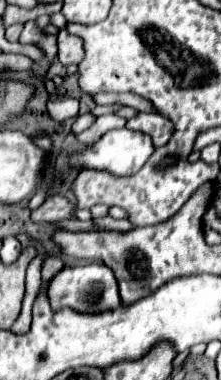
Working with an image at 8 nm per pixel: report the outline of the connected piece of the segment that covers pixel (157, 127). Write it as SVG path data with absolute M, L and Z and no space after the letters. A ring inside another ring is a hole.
M137 113L133 119L127 121L125 125L131 131L139 131L145 133L153 139L153 147L161 147L169 141L169 137L173 135L173 127L171 121L167 121L165 117L157 115L157 113Z

